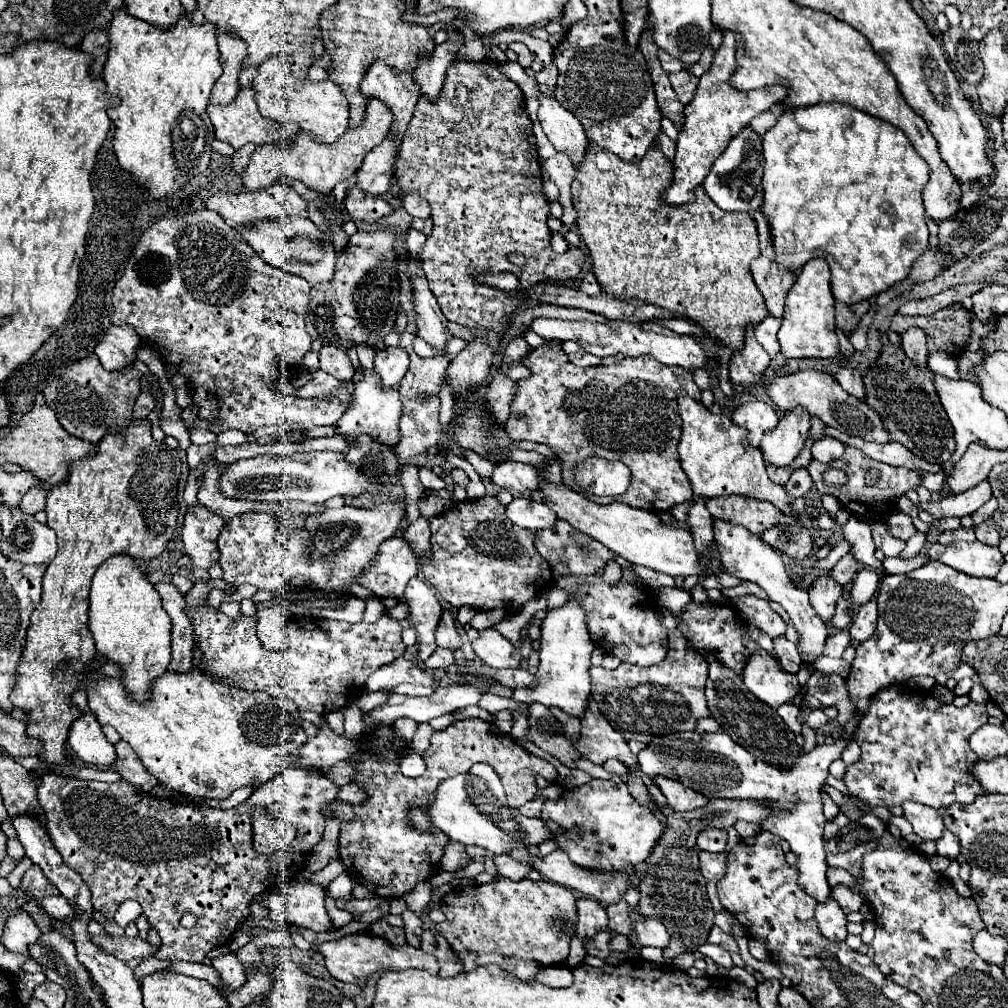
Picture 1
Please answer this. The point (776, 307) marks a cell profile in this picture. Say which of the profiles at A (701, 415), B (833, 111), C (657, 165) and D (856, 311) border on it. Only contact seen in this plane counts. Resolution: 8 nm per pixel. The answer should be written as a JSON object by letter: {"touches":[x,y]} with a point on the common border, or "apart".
{"A":"apart","B":{"touches":[772,244]},"C":{"touches":[756,284]},"D":"apart"}

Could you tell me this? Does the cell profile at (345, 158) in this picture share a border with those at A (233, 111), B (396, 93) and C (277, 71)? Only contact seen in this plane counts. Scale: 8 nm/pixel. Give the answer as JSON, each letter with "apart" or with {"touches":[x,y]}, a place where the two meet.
{"A":{"touches":[278,145]},"B":{"touches":[387,107]},"C":{"touches":[323,143]}}

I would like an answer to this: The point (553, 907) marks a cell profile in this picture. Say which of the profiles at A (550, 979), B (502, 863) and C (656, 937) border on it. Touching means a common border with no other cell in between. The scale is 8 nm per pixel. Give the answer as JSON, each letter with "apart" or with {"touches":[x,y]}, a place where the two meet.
{"A":{"touches":[546,967]},"B":{"touches":[512,880]},"C":"apart"}

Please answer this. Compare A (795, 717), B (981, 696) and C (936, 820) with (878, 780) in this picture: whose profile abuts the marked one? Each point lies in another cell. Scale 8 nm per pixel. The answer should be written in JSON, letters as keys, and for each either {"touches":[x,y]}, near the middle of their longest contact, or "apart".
{"A":"apart","B":{"touches":[977,702]},"C":{"touches":[922,804]}}

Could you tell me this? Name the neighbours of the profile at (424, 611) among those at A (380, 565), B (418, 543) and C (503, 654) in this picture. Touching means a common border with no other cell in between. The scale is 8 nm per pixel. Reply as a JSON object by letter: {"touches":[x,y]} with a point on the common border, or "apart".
{"A":{"touches":[405,588]},"B":"apart","C":"apart"}

